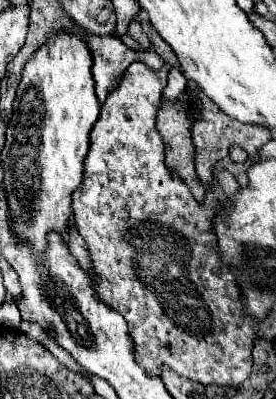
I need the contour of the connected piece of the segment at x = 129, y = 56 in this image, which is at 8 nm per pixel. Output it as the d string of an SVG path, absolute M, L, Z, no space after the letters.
M77 26L63 28L67 34L81 36L93 56L93 80L95 80L95 94L99 100L105 100L109 90L117 84L119 76L125 72L125 68L135 62L135 50L127 48L121 38L117 36L97 36L85 30L79 30Z

